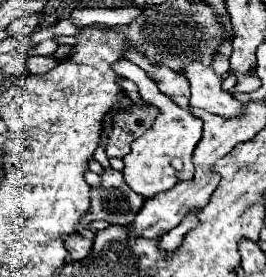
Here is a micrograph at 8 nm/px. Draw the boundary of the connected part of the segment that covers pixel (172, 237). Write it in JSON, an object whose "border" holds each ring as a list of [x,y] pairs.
{"border":[[[193,211],[191,215],[187,215],[187,219],[185,219],[179,227],[171,229],[167,235],[161,237],[161,249],[163,249],[163,251],[175,251],[175,249],[179,247],[179,241],[183,241],[185,233],[191,231],[191,227],[195,227],[197,213],[199,213],[199,211]]]}

